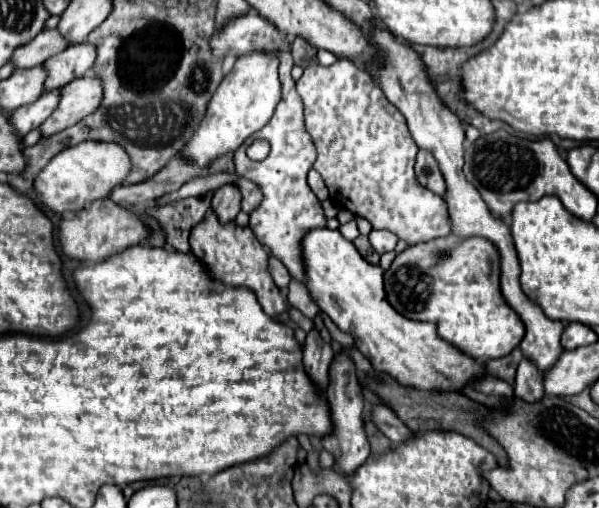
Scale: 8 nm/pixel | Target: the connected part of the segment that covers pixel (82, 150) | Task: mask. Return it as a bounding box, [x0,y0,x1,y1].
[33,141,129,213]

